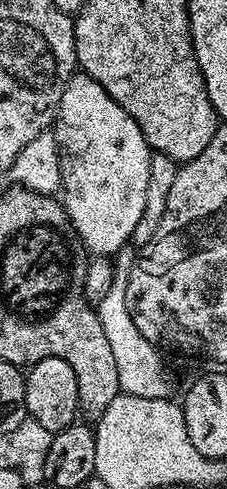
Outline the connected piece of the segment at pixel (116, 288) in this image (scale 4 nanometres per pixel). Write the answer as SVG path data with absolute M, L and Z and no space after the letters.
M127 246L119 250L113 257L114 277L108 294L97 304L96 311L100 318L100 326L104 326L104 334L108 343L112 345L112 355L116 357L116 374L118 387L127 396L136 398L167 399L170 393L170 376L162 365L159 349L155 348L140 330L136 330L136 322L132 322L132 314L128 310L128 278L132 274L132 266L136 252L133 247Z

